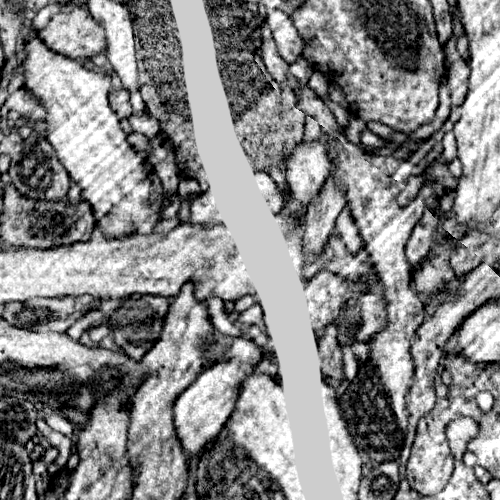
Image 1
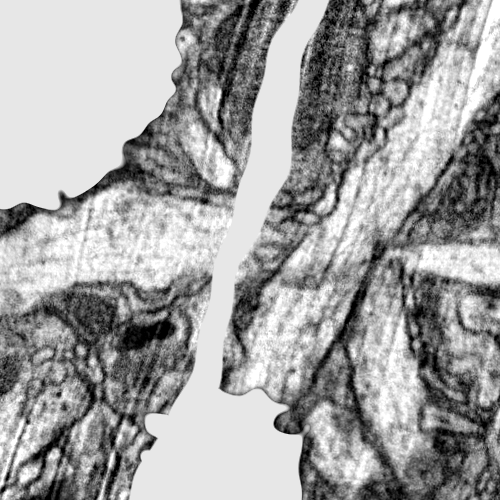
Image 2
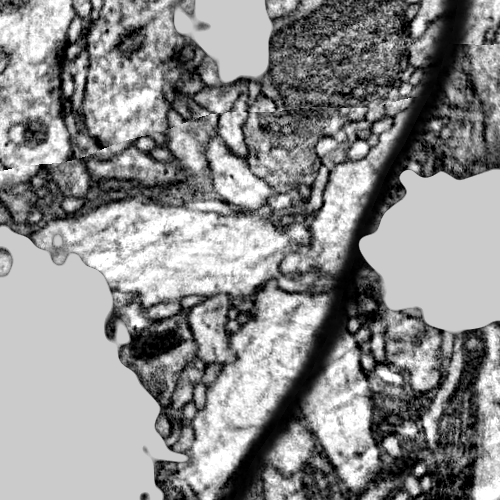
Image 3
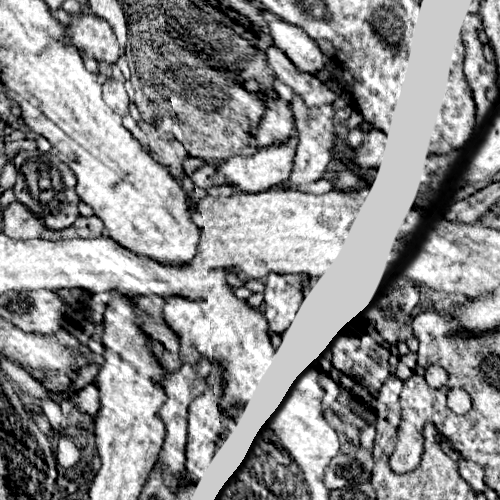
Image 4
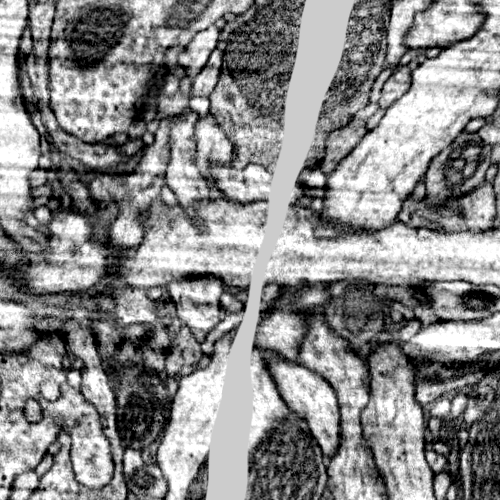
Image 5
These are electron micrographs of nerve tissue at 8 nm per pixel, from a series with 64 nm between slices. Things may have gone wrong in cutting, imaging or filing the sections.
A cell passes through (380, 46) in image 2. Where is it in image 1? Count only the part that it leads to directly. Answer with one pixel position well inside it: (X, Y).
(70, 30)

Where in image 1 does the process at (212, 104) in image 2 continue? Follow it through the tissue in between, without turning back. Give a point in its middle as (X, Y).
(308, 171)

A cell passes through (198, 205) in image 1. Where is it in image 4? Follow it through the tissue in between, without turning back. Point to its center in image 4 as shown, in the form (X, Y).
(254, 175)

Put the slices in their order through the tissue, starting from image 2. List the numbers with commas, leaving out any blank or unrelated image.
2, 3, 4, 5, 1

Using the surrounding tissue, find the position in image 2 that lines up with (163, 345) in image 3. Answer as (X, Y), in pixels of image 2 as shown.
(156, 335)

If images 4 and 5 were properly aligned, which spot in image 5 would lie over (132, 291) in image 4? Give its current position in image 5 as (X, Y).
(370, 279)

